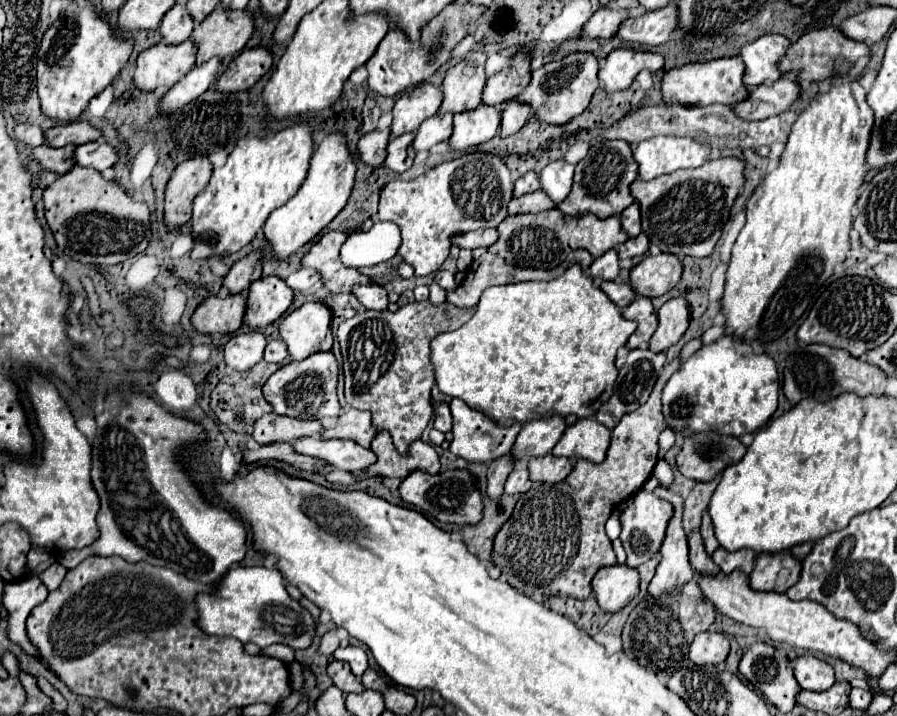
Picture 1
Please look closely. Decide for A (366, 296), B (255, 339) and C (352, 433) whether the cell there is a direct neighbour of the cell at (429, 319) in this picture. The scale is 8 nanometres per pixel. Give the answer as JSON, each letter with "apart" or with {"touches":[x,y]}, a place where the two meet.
{"A":{"touches":[374,309]},"B":"apart","C":{"touches":[365,410]}}

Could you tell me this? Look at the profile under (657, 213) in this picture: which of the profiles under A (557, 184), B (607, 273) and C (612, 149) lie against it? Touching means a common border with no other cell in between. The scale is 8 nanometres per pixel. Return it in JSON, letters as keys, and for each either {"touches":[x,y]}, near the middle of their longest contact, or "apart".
{"A":"apart","B":"apart","C":{"touches":[630,190]}}

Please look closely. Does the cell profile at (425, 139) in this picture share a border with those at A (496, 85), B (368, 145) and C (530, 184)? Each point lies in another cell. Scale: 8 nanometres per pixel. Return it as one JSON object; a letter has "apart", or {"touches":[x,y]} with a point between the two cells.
{"A":"apart","B":"apart","C":"apart"}

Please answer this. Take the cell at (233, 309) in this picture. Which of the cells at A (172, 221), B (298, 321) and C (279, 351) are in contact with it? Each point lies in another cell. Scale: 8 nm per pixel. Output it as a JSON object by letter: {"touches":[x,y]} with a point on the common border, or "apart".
{"A":"apart","B":"apart","C":"apart"}

